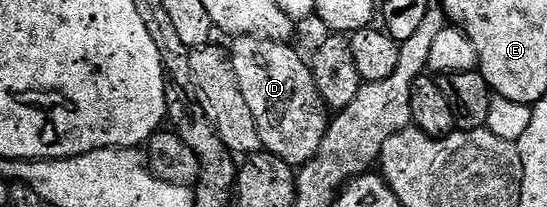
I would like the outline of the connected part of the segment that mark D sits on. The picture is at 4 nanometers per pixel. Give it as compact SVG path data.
M239 35L233 43L234 48L231 46L228 51L230 64L236 73L240 93L244 93L248 109L252 109L256 129L260 129L263 148L269 154L280 157L280 161L284 161L288 166L301 169L304 164L318 155L320 141L324 141L324 133L328 126L328 108L316 89L316 81L314 74L310 72L309 62L305 58L302 60L290 48L289 42L277 43L271 39L261 39L259 35Z

